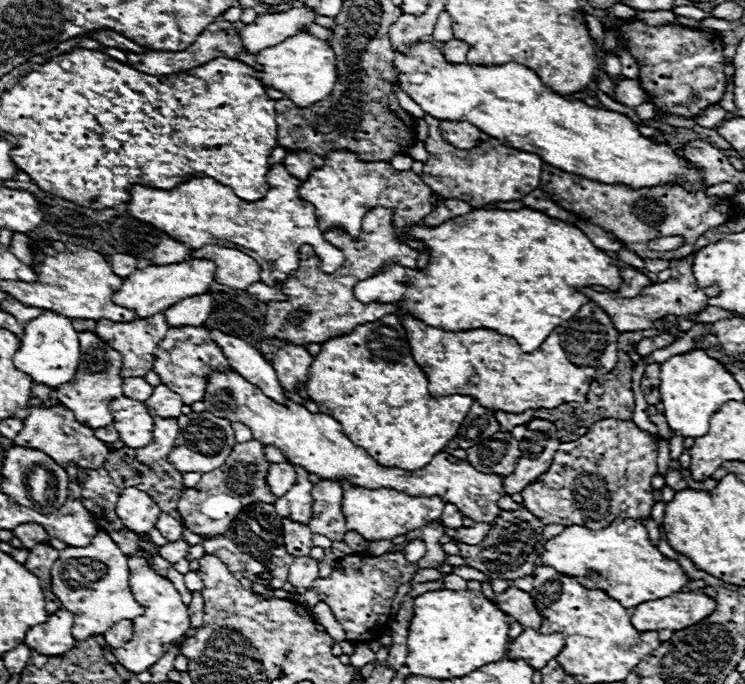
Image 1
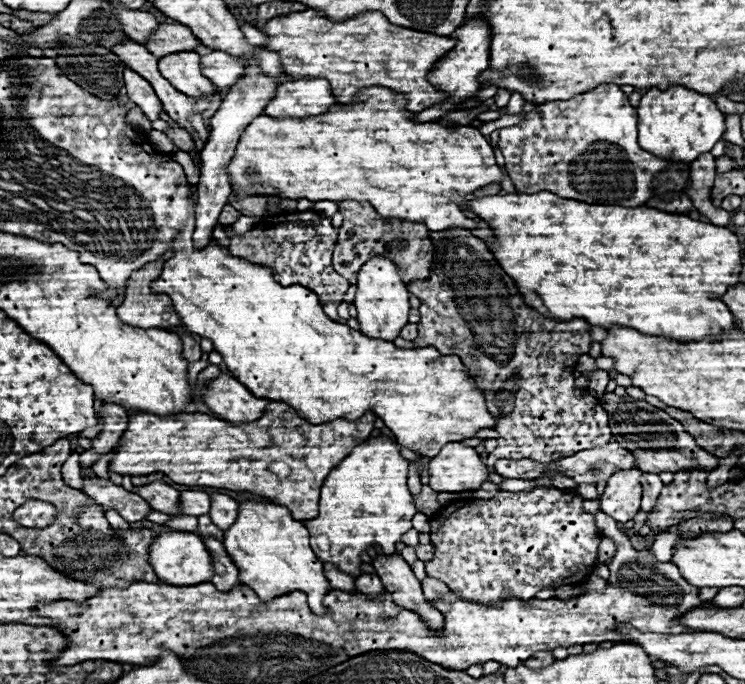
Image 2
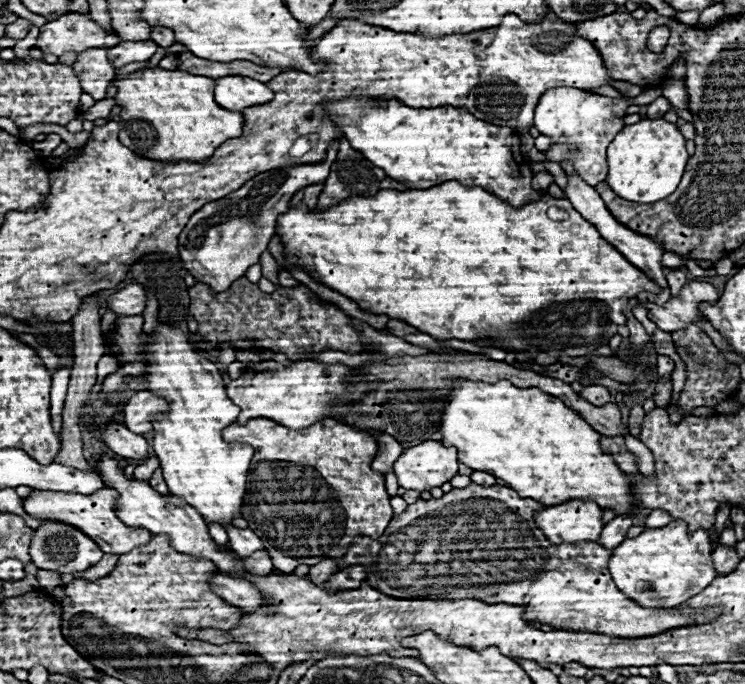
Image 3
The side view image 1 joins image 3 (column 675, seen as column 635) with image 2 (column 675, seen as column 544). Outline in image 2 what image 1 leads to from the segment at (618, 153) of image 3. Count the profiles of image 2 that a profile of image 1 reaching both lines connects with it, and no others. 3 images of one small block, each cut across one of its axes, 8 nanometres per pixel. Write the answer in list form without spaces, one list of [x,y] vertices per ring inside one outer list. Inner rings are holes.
[[[670,86],[668,90],[648,90],[642,96],[636,112],[638,144],[646,152],[672,162],[692,162],[700,154],[710,152],[724,132],[724,114],[716,108],[714,100],[684,86]]]

